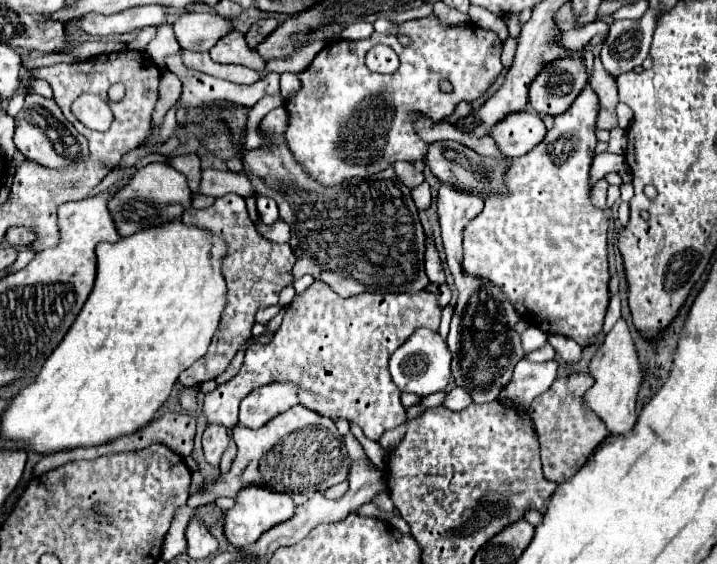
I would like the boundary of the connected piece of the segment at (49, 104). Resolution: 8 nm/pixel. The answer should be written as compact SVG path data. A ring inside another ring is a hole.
M30 94L24 102L24 108L16 114L16 134L14 134L16 148L26 158L30 158L30 160L34 160L42 166L48 166L48 168L64 168L64 166L74 164L70 158L56 152L56 148L54 148L54 138L56 136L60 136L60 140L62 140L62 136L80 136L80 134L74 134L74 128L64 118L64 114L58 108L54 98L44 98L40 94ZM48 134L50 134L50 138L48 138Z

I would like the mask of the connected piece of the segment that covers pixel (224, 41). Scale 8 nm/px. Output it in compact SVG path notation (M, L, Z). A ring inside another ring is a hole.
M232 30L230 34L226 34L224 38L220 38L220 42L216 42L210 50L210 56L214 62L222 62L222 64L242 64L248 66L256 72L264 72L264 62L262 58L256 54L256 50L252 50L246 40L244 34L240 34L238 30Z

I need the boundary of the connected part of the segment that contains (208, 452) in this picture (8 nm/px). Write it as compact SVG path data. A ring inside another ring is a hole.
M208 424L202 435L204 458L210 466L218 466L230 444L230 432L221 424Z

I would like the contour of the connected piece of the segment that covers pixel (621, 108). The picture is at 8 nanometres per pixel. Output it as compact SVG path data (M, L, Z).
M618 104L618 106L616 106L616 114L618 114L618 124L620 124L624 130L628 130L628 126L630 126L630 122L632 122L632 110L630 110L626 104Z

